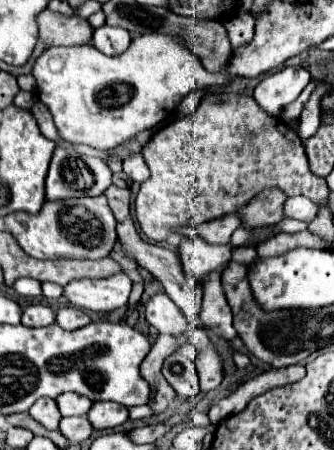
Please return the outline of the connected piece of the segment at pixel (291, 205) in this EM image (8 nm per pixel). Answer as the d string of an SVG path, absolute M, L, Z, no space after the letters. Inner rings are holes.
M288 197L286 199L286 217L298 219L298 221L312 221L318 207L306 199L306 197Z

